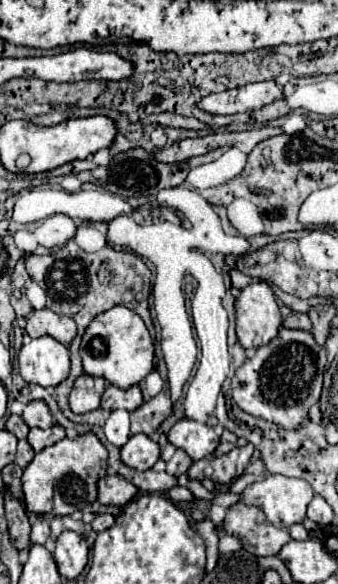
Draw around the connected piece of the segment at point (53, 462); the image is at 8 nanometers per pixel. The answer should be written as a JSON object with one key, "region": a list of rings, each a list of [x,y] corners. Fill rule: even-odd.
{"region":[[[85,432],[77,438],[63,438],[47,446],[23,470],[25,508],[35,514],[73,514],[87,508],[97,498],[97,480],[107,472],[107,450],[95,434]]]}

